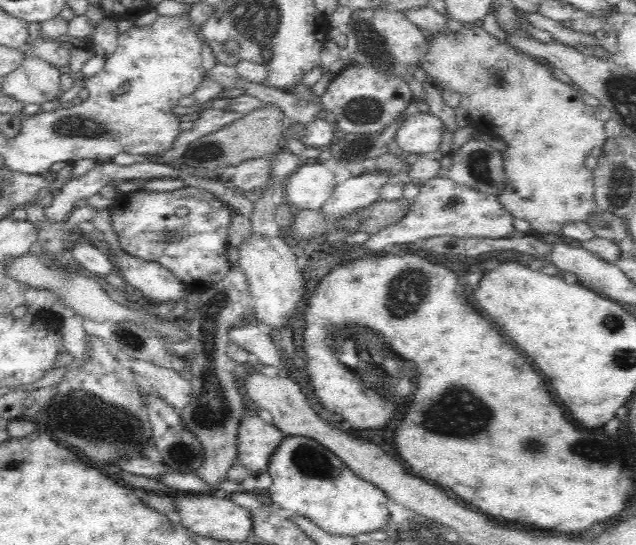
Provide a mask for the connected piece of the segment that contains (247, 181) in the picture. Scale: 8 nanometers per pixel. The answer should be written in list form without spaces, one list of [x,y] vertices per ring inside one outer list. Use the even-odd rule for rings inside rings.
[[[267,157],[247,159],[235,166],[234,176],[227,183],[239,192],[251,192],[264,188],[269,180],[269,160]]]

